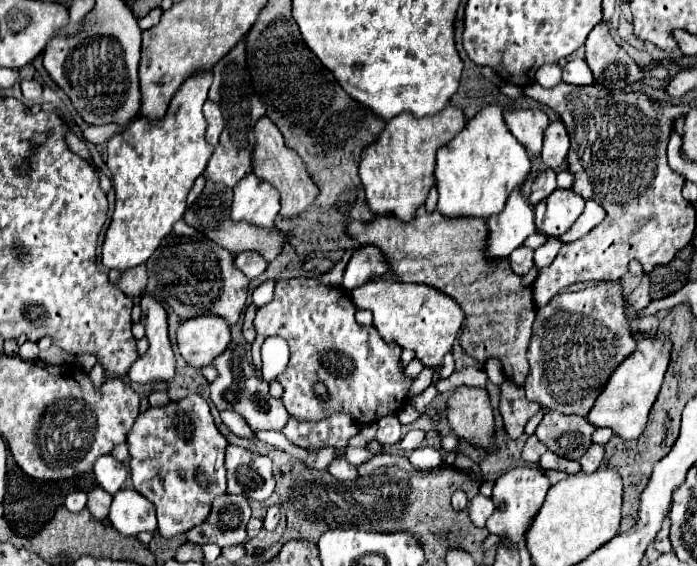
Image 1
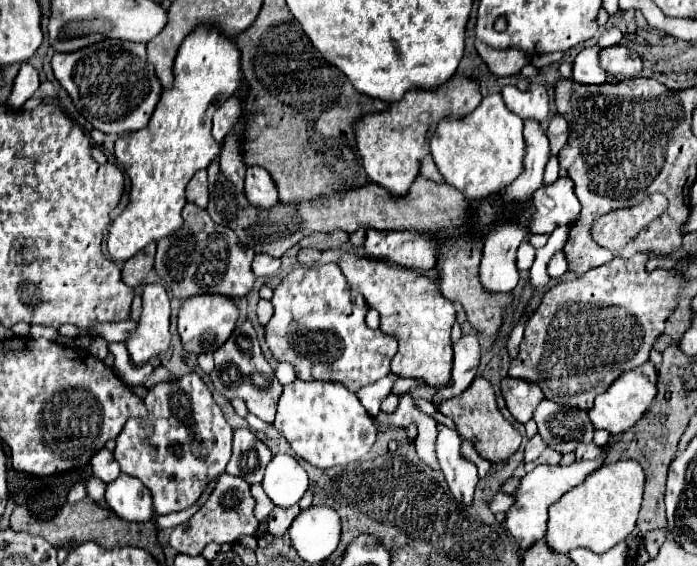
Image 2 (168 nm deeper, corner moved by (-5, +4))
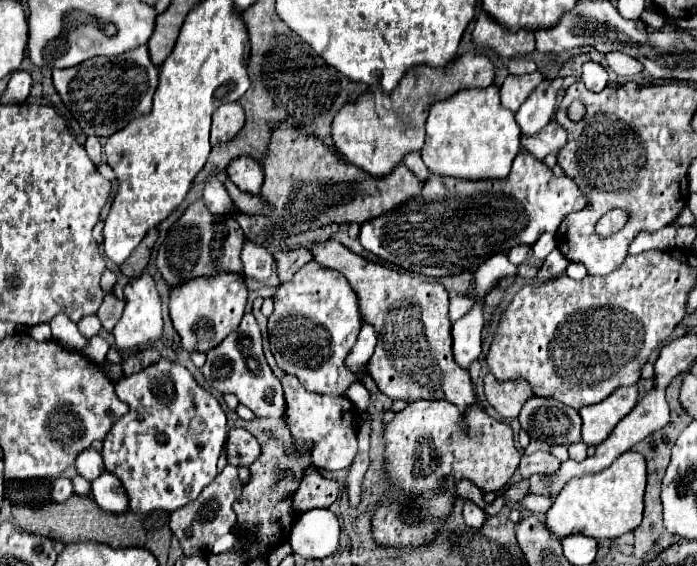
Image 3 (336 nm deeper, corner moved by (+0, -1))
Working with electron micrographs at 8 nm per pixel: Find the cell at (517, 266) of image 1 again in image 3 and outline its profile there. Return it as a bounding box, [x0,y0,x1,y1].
[508,246,530,266]

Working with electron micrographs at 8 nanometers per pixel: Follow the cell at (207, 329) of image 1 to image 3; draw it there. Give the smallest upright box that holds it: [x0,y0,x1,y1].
[170,274,248,352]

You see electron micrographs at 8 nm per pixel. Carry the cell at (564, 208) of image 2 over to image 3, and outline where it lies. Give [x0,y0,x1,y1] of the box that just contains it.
[358,152,586,278]

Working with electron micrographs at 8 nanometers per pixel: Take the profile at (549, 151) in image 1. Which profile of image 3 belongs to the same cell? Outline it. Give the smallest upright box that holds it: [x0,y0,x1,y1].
[528,120,566,160]

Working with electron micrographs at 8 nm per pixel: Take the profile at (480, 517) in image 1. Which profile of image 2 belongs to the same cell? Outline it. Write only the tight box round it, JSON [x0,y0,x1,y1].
[491,493,515,513]

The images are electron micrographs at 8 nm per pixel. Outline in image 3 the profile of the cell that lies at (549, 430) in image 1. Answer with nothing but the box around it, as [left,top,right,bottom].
[520,396,582,446]

